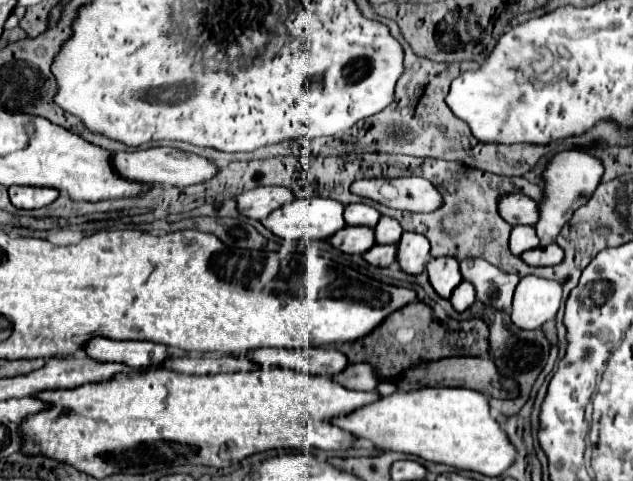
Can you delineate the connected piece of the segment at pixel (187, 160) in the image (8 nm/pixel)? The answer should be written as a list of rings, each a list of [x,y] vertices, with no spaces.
[[[151,147],[143,151],[133,151],[133,153],[117,151],[117,153],[111,153],[111,167],[115,169],[119,177],[127,181],[141,181],[147,185],[177,185],[177,187],[187,187],[187,185],[209,181],[217,173],[217,167],[205,157],[179,151],[173,147]]]

